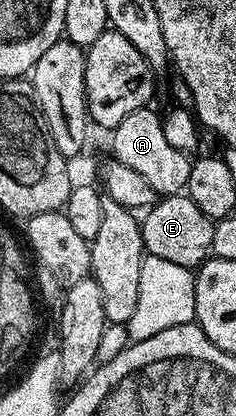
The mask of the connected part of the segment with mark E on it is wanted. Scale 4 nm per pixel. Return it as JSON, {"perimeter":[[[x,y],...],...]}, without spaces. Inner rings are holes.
{"perimeter":[[[164,195],[143,214],[140,230],[144,251],[149,257],[167,259],[178,267],[195,270],[209,260],[214,243],[214,222],[187,195]],[[145,216],[145,217],[144,217]]]}

